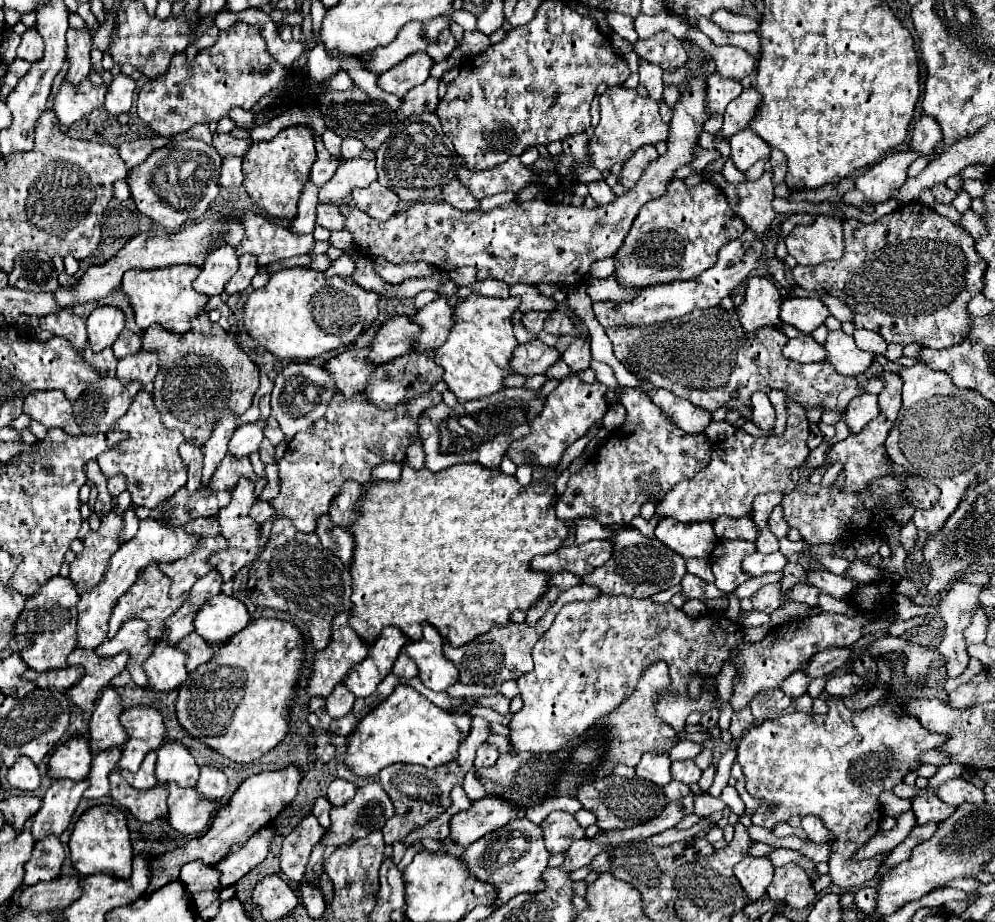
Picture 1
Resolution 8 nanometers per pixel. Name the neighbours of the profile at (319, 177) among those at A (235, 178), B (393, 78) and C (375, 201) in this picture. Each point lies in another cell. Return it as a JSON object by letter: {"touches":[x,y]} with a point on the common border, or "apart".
{"A":"apart","B":"apart","C":"apart"}

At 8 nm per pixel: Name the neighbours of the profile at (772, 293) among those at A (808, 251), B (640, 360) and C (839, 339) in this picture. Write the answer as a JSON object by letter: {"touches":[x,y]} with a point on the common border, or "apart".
{"A":"apart","B":{"touches":[743,325]},"C":"apart"}

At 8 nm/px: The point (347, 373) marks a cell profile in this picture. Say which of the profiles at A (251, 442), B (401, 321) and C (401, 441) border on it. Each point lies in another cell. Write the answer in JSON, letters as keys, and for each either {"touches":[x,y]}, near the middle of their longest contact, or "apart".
{"A":"apart","B":{"touches":[367,357]},"C":{"touches":[351,397]}}

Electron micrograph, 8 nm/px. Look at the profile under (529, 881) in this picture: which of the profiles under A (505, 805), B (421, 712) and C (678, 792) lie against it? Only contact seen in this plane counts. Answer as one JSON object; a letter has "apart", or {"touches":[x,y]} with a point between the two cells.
{"A":{"touches":[483,836]},"B":"apart","C":"apart"}

